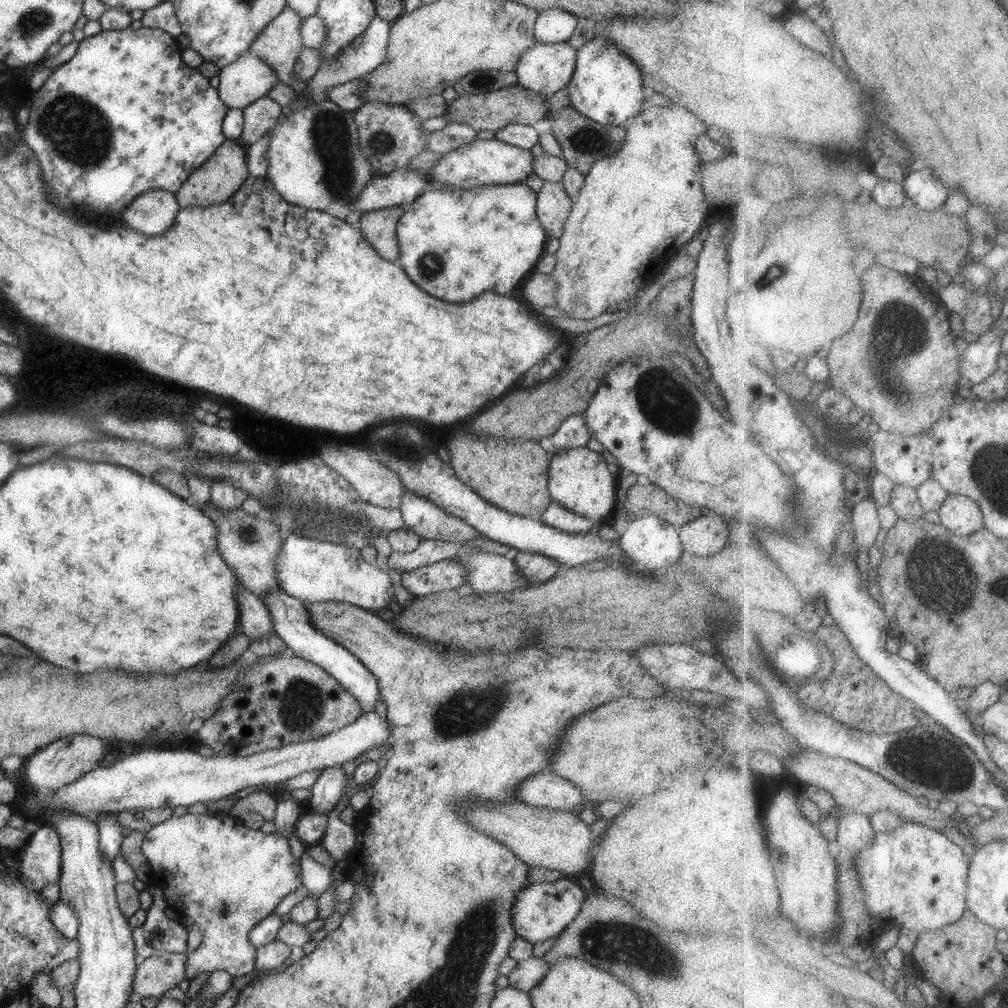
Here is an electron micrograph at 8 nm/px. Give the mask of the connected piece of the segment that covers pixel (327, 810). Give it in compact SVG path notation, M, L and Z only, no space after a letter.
M329 767L312 786L309 802L314 814L330 814L345 793L348 776L342 767Z

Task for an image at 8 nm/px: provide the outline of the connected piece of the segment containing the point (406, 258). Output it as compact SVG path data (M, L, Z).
M526 183L508 185L491 185L478 188L470 188L468 190L460 190L460 188L437 188L428 189L420 197L410 204L410 208L402 214L396 226L396 240L398 240L398 248L400 248L400 256L397 263L403 268L404 272L420 286L424 288L428 294L448 300L448 302L468 302L474 300L476 296L484 294L484 292L494 292L495 294L505 296L511 295L512 291L523 283L525 278L534 271L538 260L543 256L546 249L548 239L544 228L540 225L536 215L537 194L532 191Z

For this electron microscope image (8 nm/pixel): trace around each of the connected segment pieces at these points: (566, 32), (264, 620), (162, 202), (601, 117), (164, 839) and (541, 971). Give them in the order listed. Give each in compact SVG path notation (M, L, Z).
M546 9L539 12L538 20L534 24L534 36L537 43L555 44L568 43L578 18L570 12L560 9Z
M240 585L238 602L240 602L240 630L242 634L248 636L250 644L253 641L276 636L270 612L261 598Z
M150 190L138 196L122 212L122 218L134 230L140 230L148 236L160 236L160 232L172 228L180 210L175 194L164 190Z
M595 36L577 51L575 70L566 86L570 107L602 126L622 126L644 109L642 72L634 60L610 44L604 36Z
M184 814L180 818L172 816L165 822L146 832L141 852L151 867L151 882L164 895L169 908L177 918L193 921L192 927L202 934L203 944L199 955L186 964L186 979L191 982L202 972L226 970L230 976L245 976L256 969L256 948L250 944L250 930L273 914L276 906L285 896L302 886L300 864L282 832L264 834L262 830L251 830L239 818L231 816L211 816L210 814Z
M531 957L524 961L518 961L516 968L508 974L509 987L530 993L544 976L547 976L550 966L542 958Z

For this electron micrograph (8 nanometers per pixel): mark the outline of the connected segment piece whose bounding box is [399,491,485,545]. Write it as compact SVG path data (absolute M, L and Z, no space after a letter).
M406 491L406 494L402 496L399 512L402 514L404 525L409 529L409 531L414 532L416 535L425 539L440 540L442 542L453 542L454 544L463 545L464 543L474 541L474 539L478 539L480 537L485 538L484 536L480 535L478 531L472 528L472 526L464 522L464 520L456 518L456 516L452 516L452 514L444 512L444 510L440 510L440 508L438 508L434 502L426 500L426 498L422 498L422 496L416 496L416 494L413 494L409 491Z

